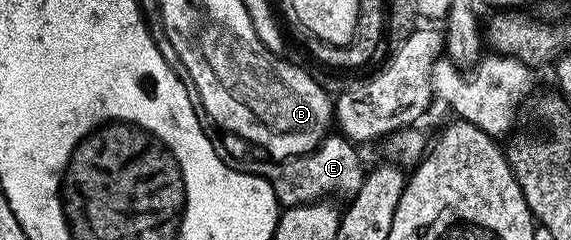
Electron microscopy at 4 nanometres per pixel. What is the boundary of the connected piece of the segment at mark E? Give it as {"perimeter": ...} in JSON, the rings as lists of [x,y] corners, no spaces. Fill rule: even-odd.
{"perimeter":[[[328,135],[311,153],[303,157],[292,157],[286,162],[287,173],[266,174],[266,179],[273,187],[275,198],[280,206],[307,205],[311,202],[322,202],[336,193],[342,199],[350,198],[361,187],[365,176],[363,161],[354,144],[342,135]]]}

